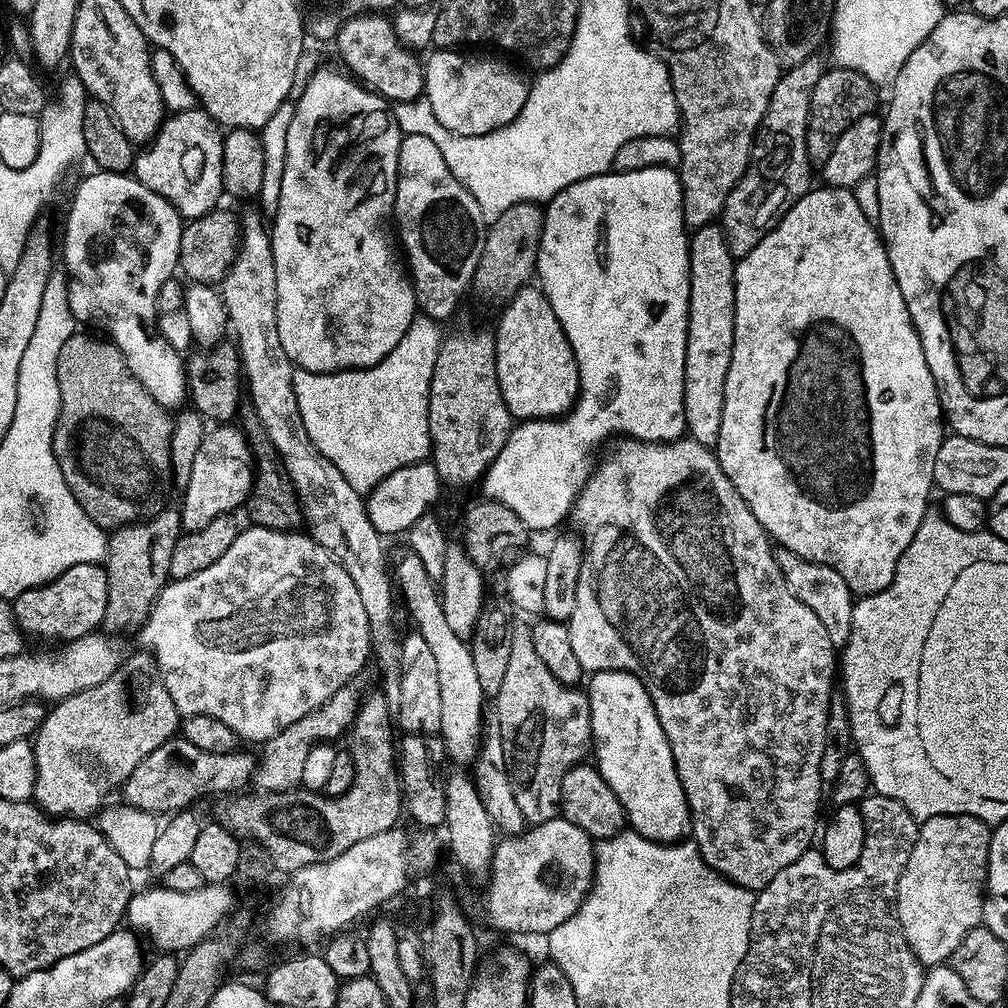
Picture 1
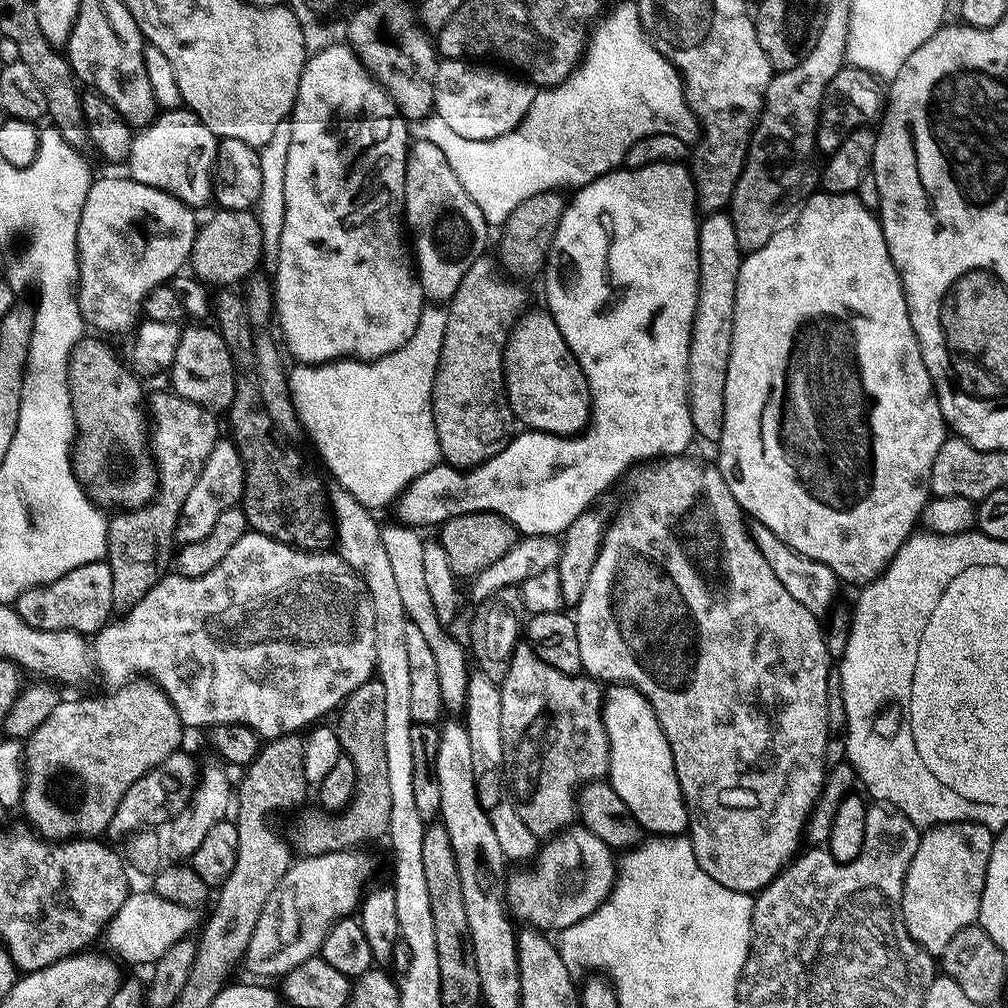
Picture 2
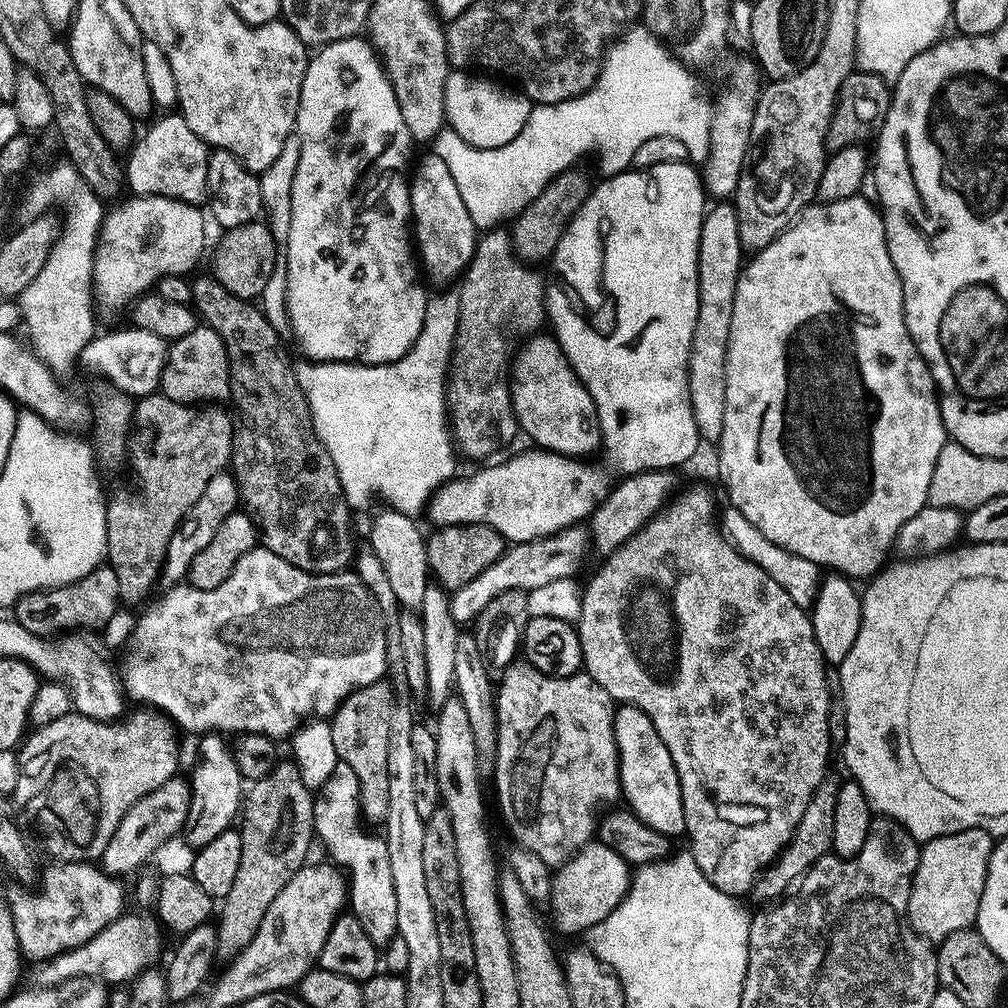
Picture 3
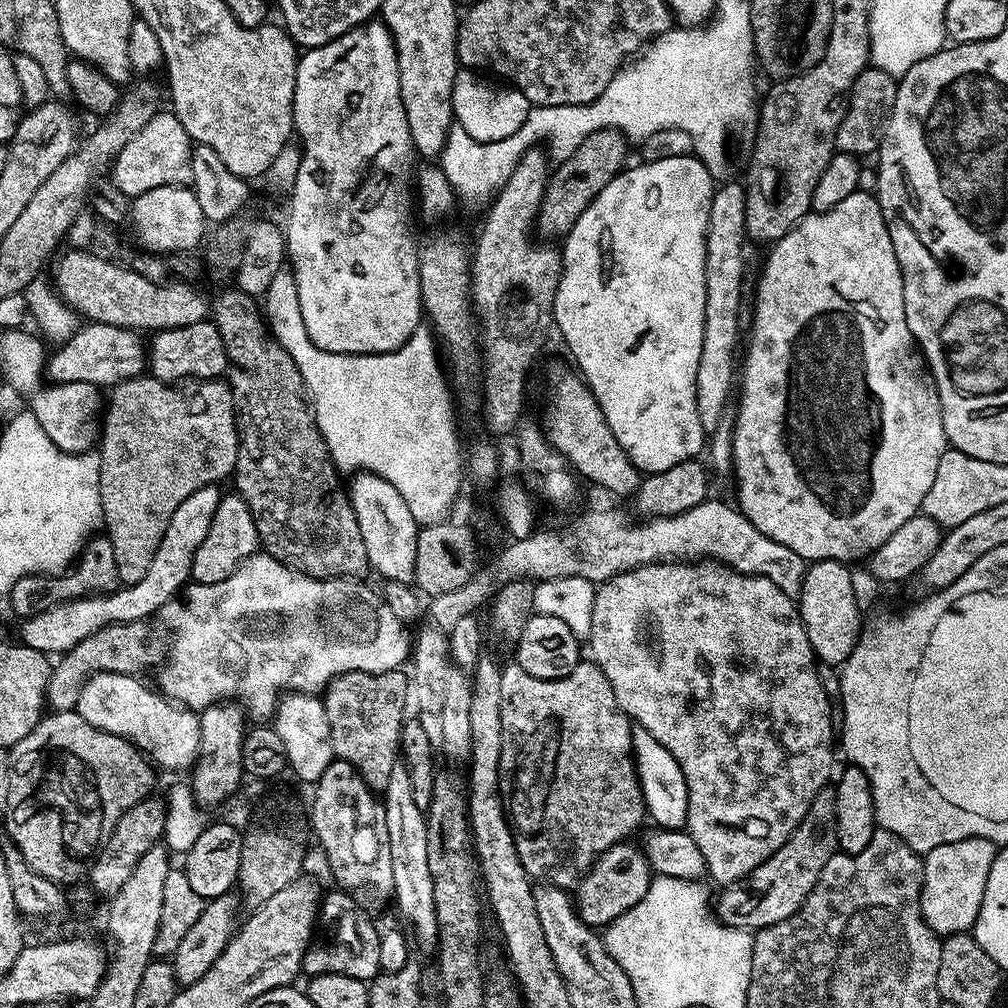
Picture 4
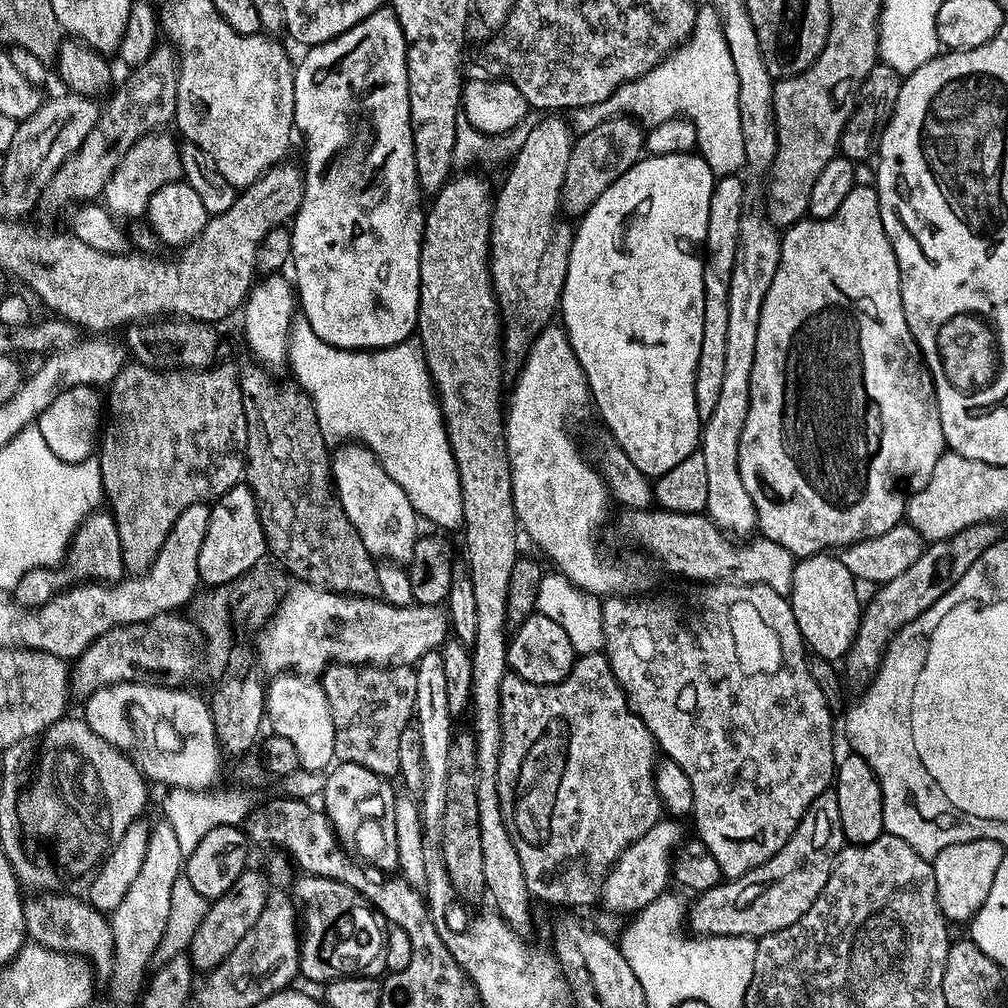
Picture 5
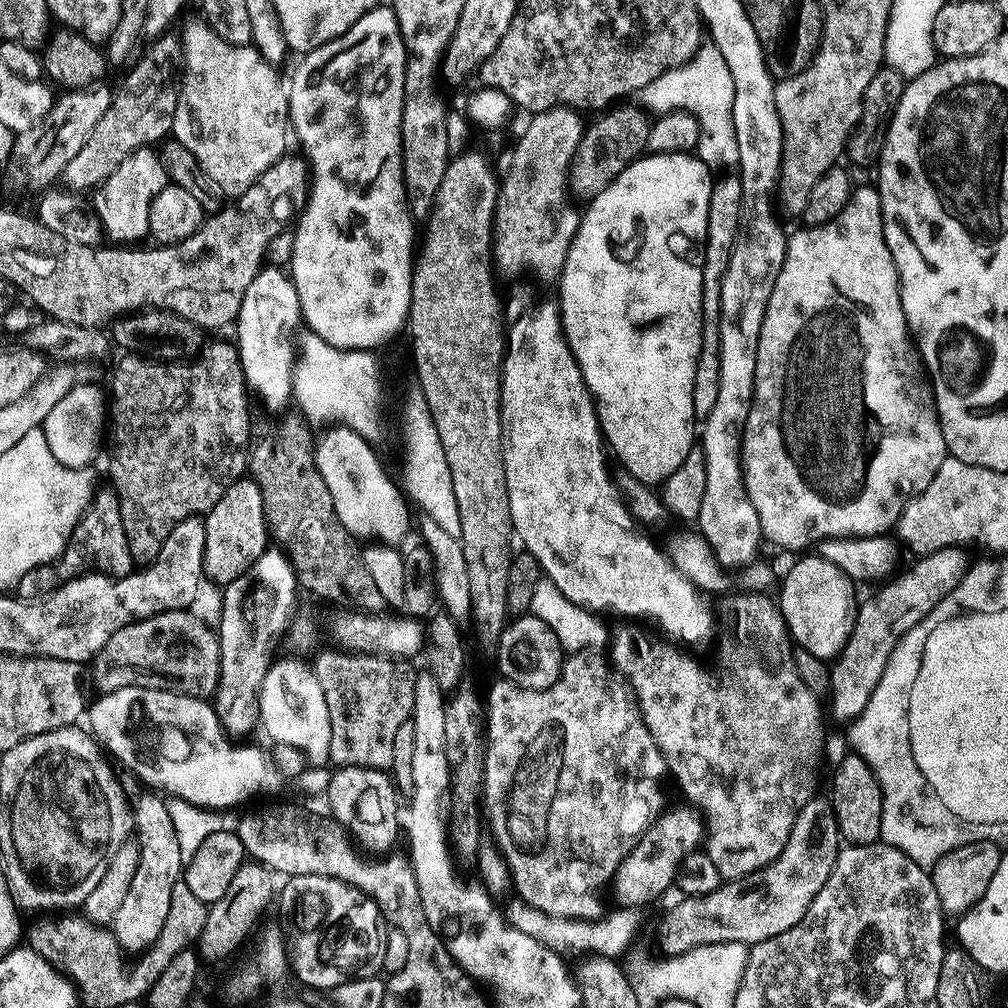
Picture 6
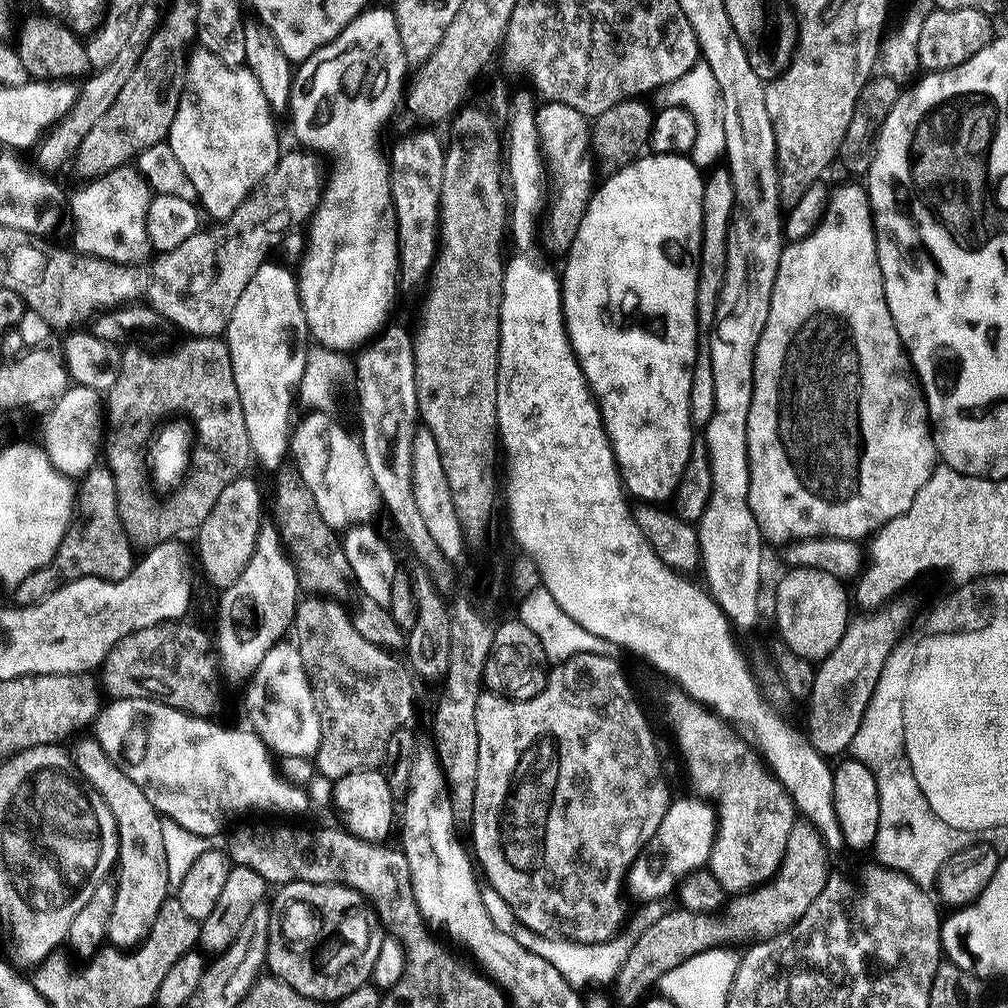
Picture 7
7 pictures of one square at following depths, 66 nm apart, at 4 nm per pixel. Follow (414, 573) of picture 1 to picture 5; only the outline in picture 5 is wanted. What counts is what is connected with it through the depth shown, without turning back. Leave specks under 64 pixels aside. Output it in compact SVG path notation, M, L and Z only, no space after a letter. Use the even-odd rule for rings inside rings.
M348 442L330 456L332 483L340 499L346 518L362 538L366 550L374 558L388 562L411 561L418 535L415 530L417 516L406 490L386 474L376 455L359 442Z

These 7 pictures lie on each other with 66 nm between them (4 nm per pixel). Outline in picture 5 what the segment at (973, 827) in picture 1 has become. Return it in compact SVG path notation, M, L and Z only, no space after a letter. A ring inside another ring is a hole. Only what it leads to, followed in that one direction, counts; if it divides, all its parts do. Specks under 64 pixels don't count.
M982 838L947 846L930 860L934 882L937 883L937 906L945 921L971 921L982 906L982 902L986 902L990 886L994 886L994 874L998 874L998 866L1002 866L1004 855L1006 855L1005 845Z

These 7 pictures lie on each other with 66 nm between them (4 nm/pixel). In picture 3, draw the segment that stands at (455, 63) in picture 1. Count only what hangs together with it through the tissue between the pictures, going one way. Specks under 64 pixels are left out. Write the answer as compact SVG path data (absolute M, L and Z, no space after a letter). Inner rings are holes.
M452 70L448 73L444 91L447 127L454 129L467 144L475 148L497 148L505 145L518 136L522 126L530 118L534 107L533 101L515 87L503 88L496 81L499 79L489 78L484 74L471 76L472 74L468 70Z

